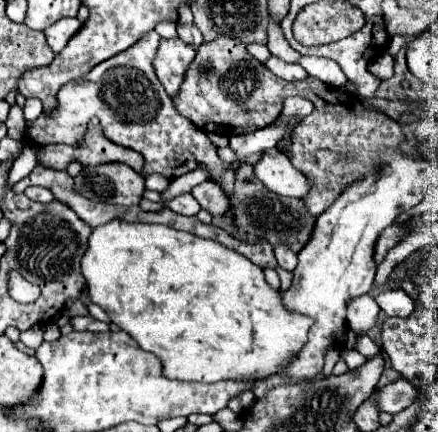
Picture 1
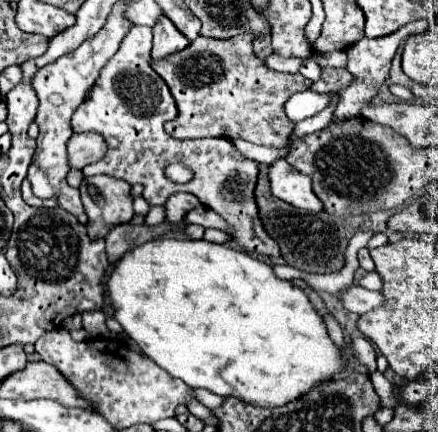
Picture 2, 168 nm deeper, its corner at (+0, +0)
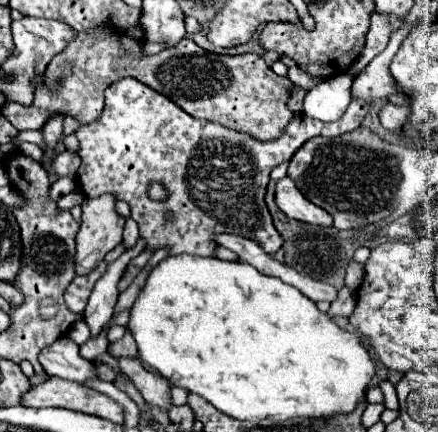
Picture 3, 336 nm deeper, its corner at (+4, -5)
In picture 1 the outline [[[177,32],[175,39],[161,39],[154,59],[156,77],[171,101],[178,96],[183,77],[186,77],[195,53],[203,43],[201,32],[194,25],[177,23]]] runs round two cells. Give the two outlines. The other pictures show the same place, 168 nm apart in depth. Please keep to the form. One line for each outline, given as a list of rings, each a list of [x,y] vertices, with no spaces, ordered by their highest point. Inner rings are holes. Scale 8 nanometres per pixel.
[[[177,23],[177,32],[179,40],[185,42],[187,46],[193,47],[193,50],[198,51],[199,46],[203,43],[203,37],[196,26],[185,26]]]
[[[161,39],[154,59],[156,77],[164,87],[167,97],[174,101],[179,94],[183,77],[194,61],[196,51],[185,42],[175,39]]]

